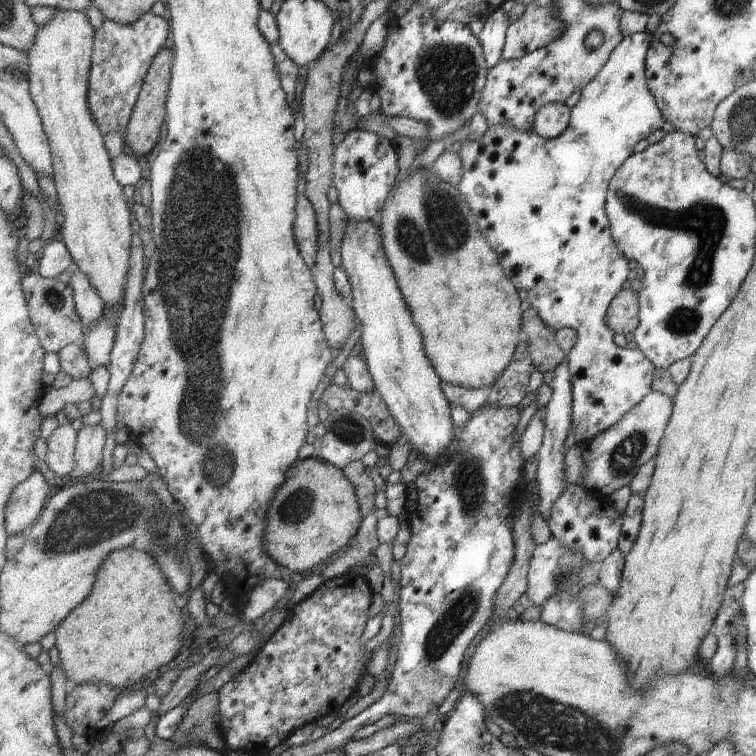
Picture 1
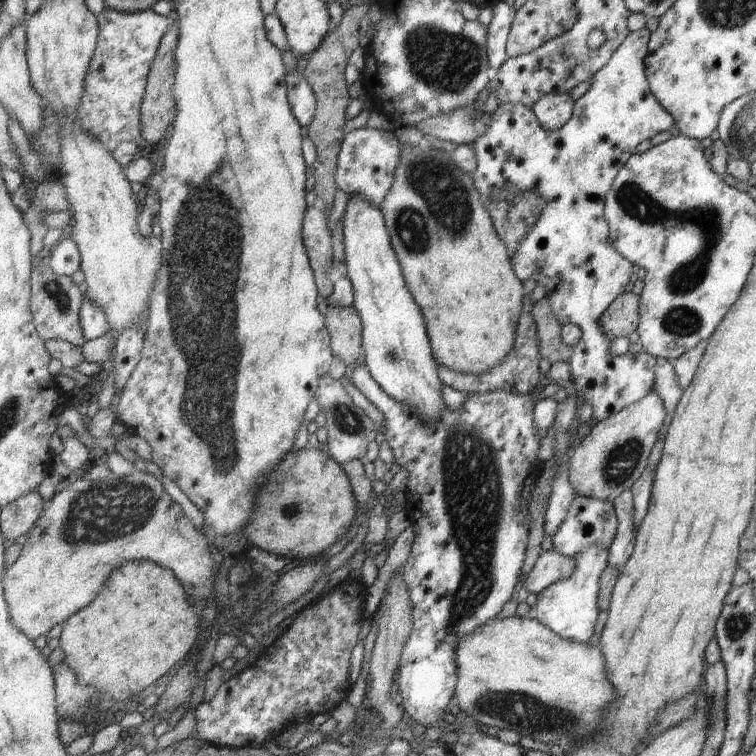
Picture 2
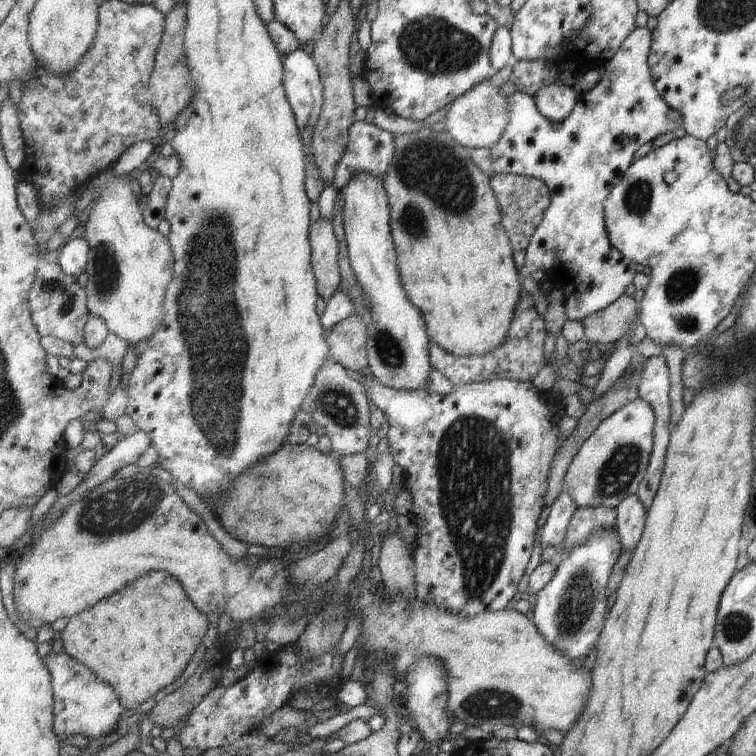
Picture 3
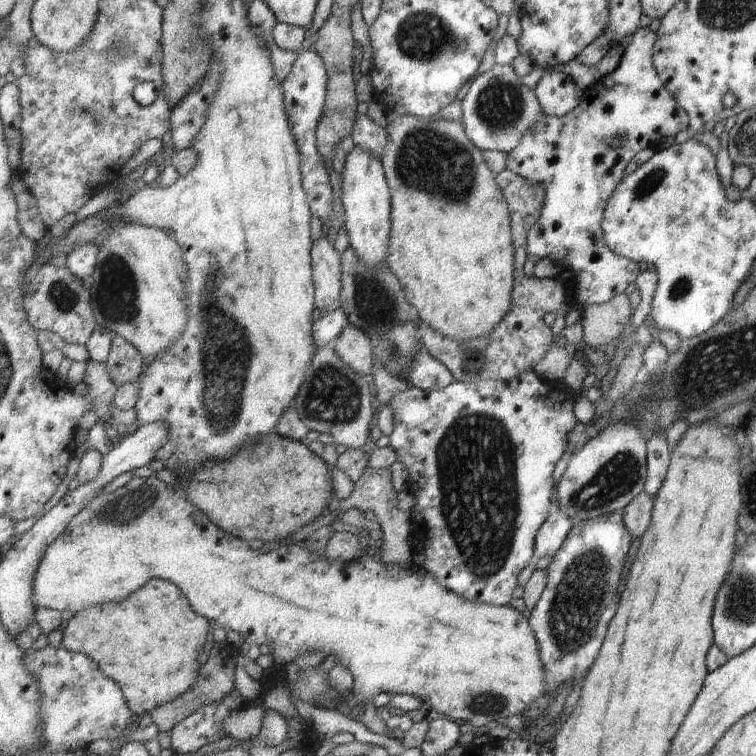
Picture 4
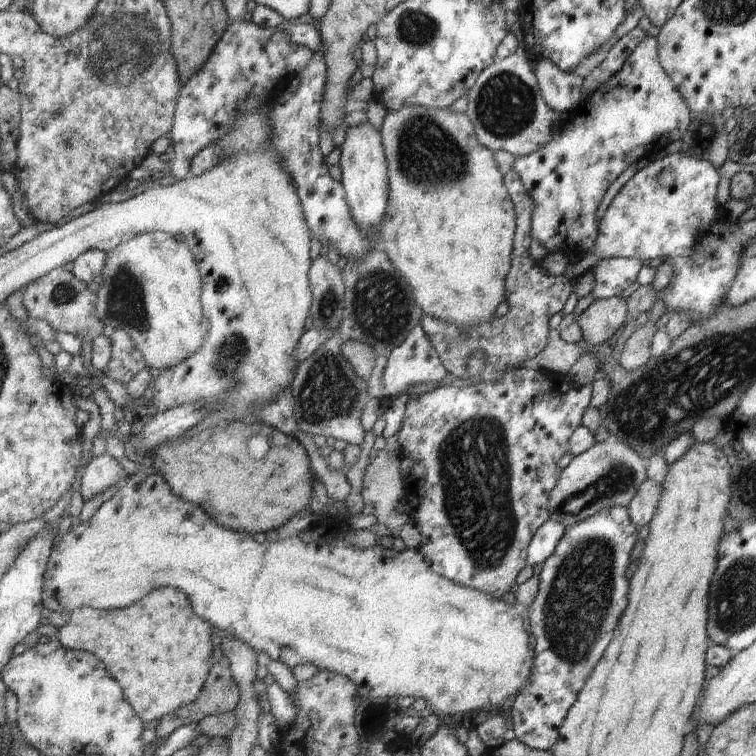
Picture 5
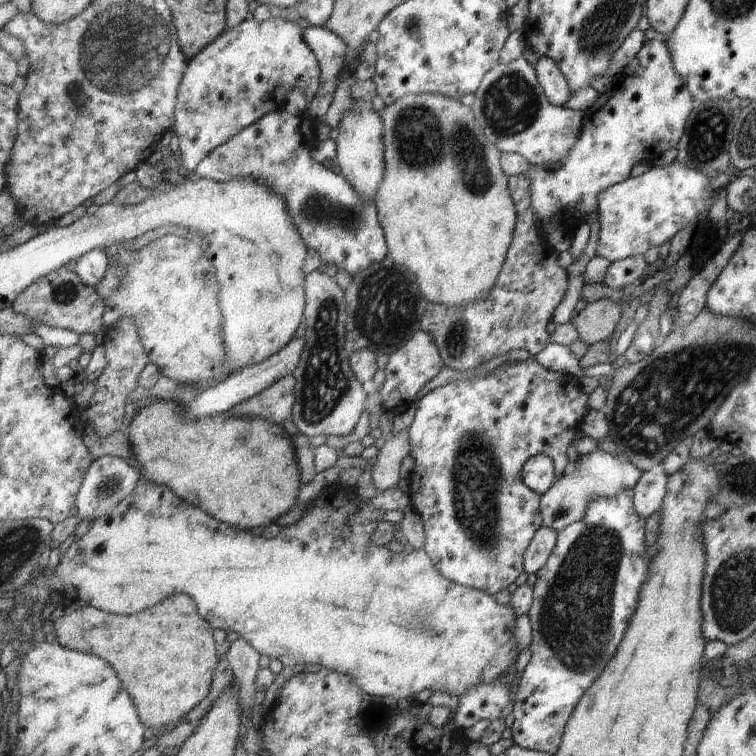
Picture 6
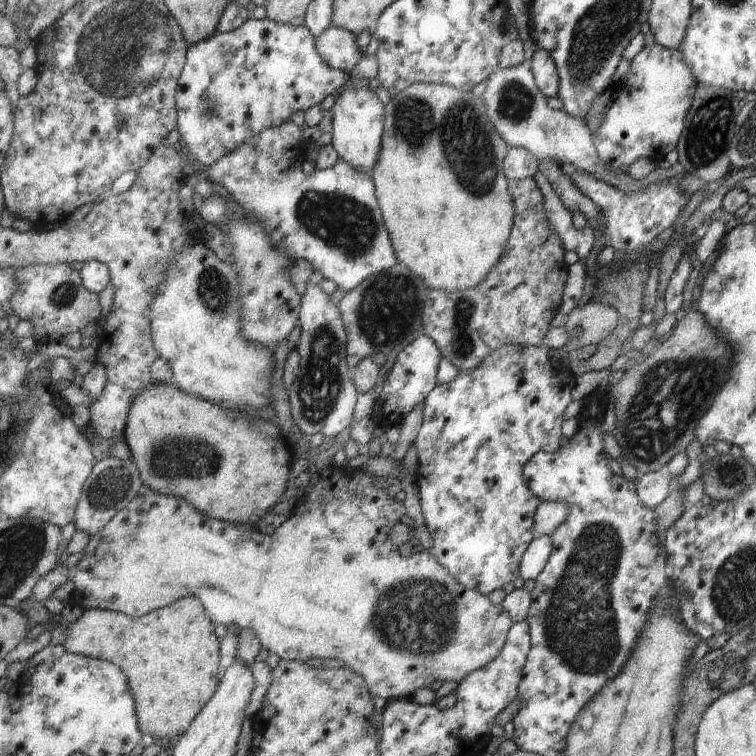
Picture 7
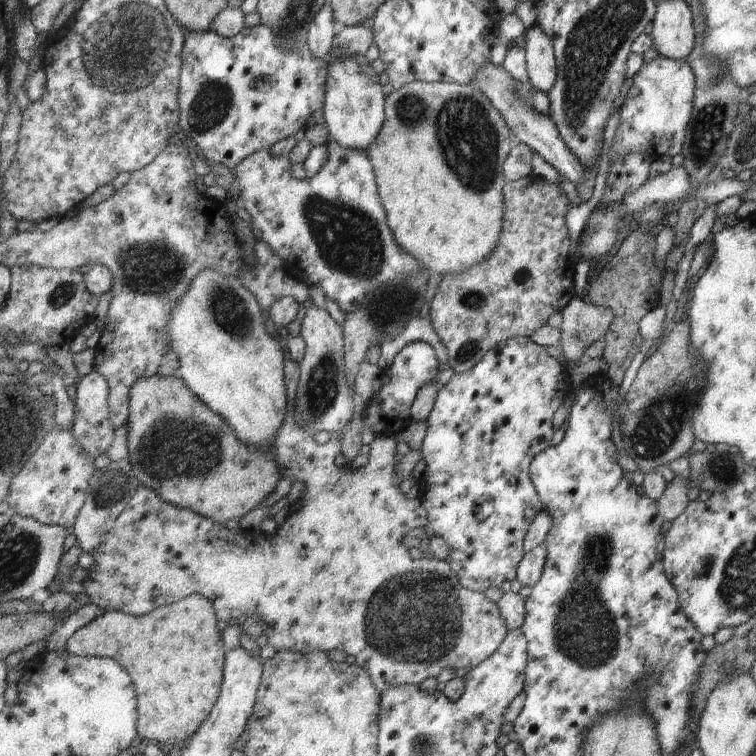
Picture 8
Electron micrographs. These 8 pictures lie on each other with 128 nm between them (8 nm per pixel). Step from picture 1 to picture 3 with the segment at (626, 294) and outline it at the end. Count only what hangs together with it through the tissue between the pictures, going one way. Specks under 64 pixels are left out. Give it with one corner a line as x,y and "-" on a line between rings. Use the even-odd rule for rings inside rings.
623,293
607,308
580,319
585,341
589,344
595,342
601,348
613,346
633,326
633,322
638,320
638,314
636,313
637,306
638,303
634,298
631,298
631,295
627,296

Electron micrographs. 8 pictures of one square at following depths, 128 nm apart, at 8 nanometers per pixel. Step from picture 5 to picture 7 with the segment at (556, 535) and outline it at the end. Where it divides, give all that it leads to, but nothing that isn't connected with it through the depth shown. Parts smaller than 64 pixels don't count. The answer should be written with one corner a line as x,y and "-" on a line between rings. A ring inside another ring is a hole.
551,535
533,539
520,566
520,576
524,580
535,581
544,572
549,559
552,557
553,546
553,537

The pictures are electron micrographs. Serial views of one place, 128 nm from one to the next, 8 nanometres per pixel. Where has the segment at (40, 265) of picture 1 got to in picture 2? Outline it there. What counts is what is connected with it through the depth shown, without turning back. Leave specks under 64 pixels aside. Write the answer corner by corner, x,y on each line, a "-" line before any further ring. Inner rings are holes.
67,234
50,249
49,258
46,261
57,275
67,277
73,276
82,268
79,248

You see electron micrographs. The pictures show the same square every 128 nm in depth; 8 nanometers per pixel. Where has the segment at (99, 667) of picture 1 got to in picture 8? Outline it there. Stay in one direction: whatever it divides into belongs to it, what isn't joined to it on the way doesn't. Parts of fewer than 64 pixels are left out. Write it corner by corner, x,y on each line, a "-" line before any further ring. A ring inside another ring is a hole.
192,594
179,602
162,606
143,616
121,611
106,611
105,616
80,628
69,638
68,652
79,657
109,657
133,674
140,716
138,731
141,738
161,744
174,744
191,740
197,730
207,722
217,704
224,684
226,648
222,632
217,629
217,610
202,594

